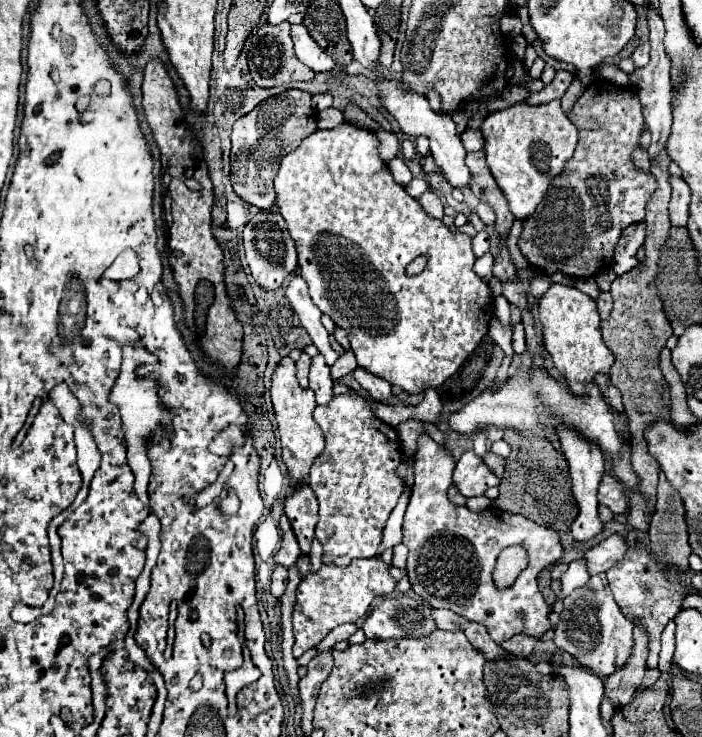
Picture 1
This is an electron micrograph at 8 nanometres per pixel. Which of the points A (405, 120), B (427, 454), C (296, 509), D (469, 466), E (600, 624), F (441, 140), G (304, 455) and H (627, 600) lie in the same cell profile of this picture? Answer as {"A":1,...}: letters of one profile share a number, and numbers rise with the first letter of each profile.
{"A":1,"B":2,"C":3,"D":4,"E":5,"F":1,"G":6,"H":7}

